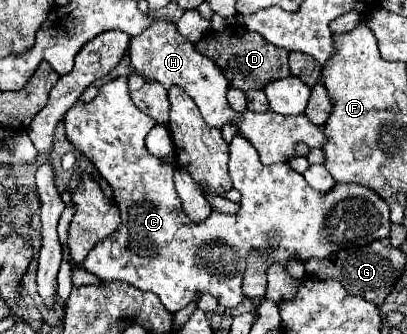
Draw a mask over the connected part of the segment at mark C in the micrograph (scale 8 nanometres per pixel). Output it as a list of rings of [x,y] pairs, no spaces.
[[[118,77],[108,81],[98,89],[98,97],[90,103],[76,103],[64,117],[68,139],[76,149],[80,149],[98,169],[98,173],[110,183],[114,189],[114,201],[118,203],[122,223],[118,231],[110,237],[100,241],[80,263],[80,269],[96,275],[102,281],[126,281],[136,289],[152,291],[158,295],[162,305],[176,313],[184,309],[188,303],[196,301],[198,295],[210,293],[218,299],[218,303],[226,309],[234,309],[246,297],[242,291],[242,277],[248,267],[248,253],[250,251],[266,251],[270,263],[286,265],[290,259],[298,259],[306,263],[308,259],[326,259],[340,249],[368,245],[376,239],[390,235],[390,215],[388,205],[382,197],[364,185],[358,183],[336,183],[330,191],[320,193],[314,191],[306,179],[294,171],[288,163],[278,165],[262,165],[254,147],[236,135],[230,143],[230,163],[228,173],[232,179],[232,187],[242,193],[240,209],[236,215],[226,215],[212,211],[204,221],[194,223],[182,209],[182,201],[174,189],[172,181],[172,165],[164,163],[162,159],[148,153],[144,145],[144,137],[156,125],[146,113],[138,111],[130,99],[128,91],[128,77]]]

